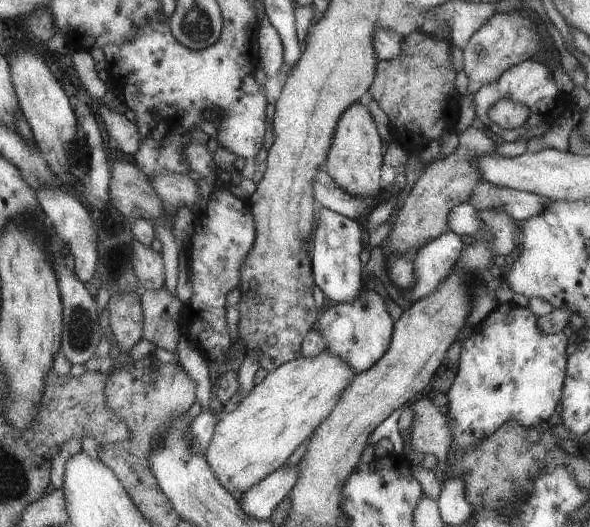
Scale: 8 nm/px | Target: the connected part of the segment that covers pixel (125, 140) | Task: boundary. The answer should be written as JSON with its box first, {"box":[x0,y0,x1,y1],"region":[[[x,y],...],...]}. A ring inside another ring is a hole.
{"box":[97,103,141,155],"region":[[[101,103],[97,109],[104,119],[109,136],[116,140],[117,148],[128,155],[135,155],[138,147],[141,146],[141,135],[137,123],[130,121],[122,113],[108,109],[106,105],[103,106]]]}

